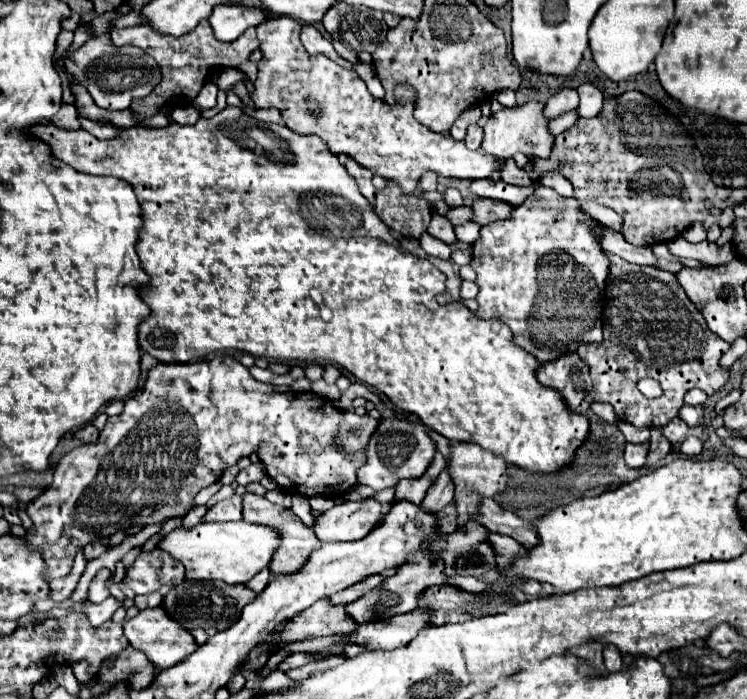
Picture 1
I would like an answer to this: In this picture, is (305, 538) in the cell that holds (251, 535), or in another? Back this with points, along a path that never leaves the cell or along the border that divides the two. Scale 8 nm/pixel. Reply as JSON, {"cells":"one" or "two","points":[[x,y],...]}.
{"cells":"two","points":[[243,519],[250,524],[261,525],[261,527],[268,527],[274,529],[279,534],[280,544]]}

